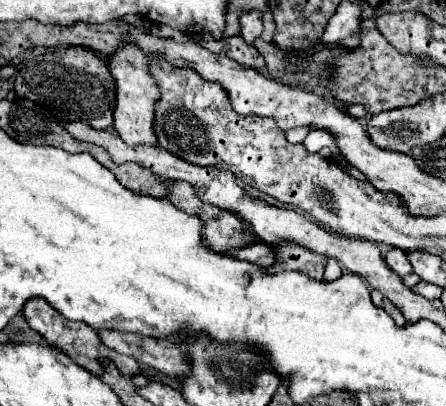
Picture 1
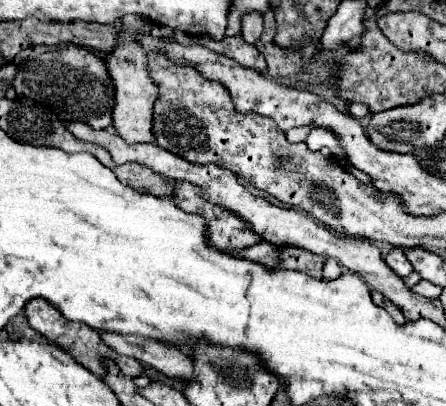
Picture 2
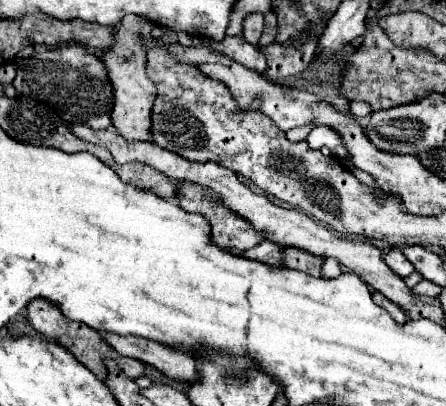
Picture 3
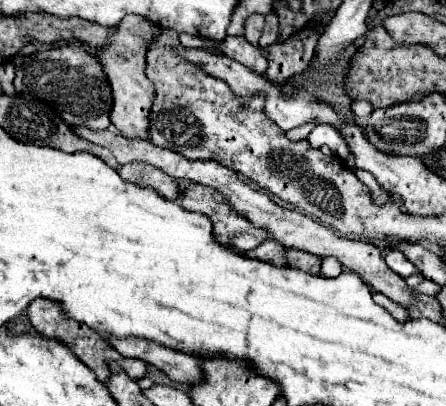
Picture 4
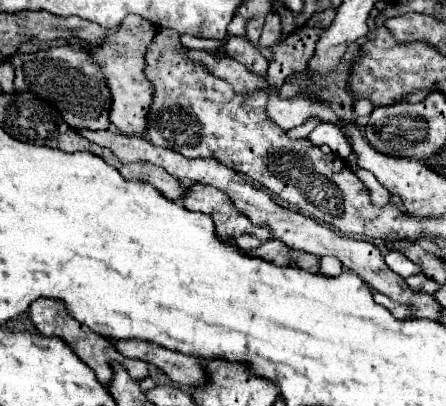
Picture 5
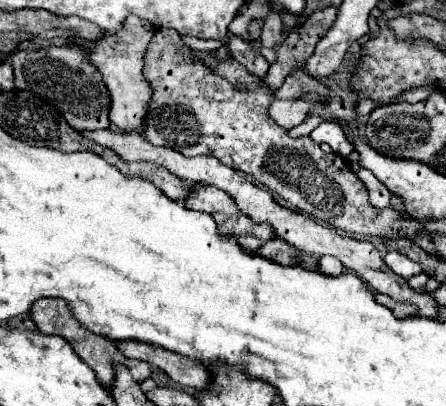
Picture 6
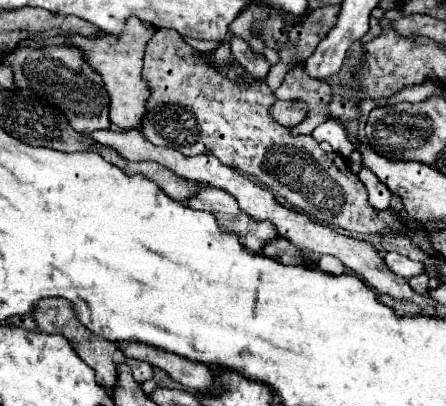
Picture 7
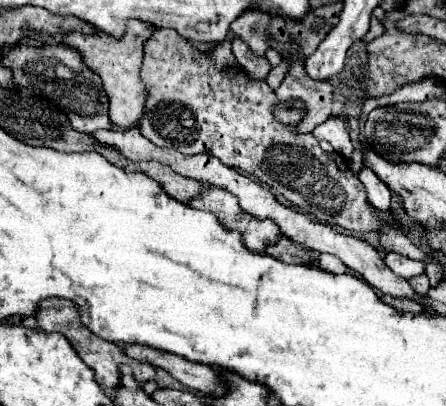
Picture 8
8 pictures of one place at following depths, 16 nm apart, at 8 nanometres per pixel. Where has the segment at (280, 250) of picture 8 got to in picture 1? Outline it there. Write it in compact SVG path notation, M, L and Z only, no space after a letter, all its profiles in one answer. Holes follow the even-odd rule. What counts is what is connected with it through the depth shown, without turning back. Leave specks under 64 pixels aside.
M266 242L252 244L252 248L240 248L240 252L230 252L230 254L240 258L240 260L248 260L248 262L260 264L260 266L272 266L274 264L274 252Z

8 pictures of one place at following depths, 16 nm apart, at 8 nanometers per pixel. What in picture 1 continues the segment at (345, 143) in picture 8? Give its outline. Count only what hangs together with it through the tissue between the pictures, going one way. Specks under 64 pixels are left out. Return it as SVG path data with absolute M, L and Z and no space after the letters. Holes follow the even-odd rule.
M310 130L310 134L304 138L302 144L304 144L304 148L306 148L310 154L322 150L324 146L336 150L336 140L334 140L334 136L332 136L330 132L326 132L326 130Z

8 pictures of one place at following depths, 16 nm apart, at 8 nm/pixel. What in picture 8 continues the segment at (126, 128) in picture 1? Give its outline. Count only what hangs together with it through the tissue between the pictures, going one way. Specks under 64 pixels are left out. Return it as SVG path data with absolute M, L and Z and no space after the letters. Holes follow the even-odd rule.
M130 20L130 24L126 24L126 32L122 34L122 38L114 38L108 34L100 34L100 36L64 36L64 44L76 48L84 62L100 74L102 82L104 82L104 90L110 98L110 120L112 124L120 126L120 128L136 128L138 120L144 114L144 104L148 98L148 90L144 86L144 82L140 80L140 66L142 66L142 58L144 58L144 44L146 40L152 36L154 28L150 28L146 22L140 20Z

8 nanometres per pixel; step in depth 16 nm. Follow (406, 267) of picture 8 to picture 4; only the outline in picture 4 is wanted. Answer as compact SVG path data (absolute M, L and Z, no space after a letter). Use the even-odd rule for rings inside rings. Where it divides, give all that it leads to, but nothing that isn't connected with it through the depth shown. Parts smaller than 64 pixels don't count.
M392 248L392 250L386 254L384 260L386 260L386 264L388 264L398 276L402 276L402 278L406 278L406 276L410 276L410 274L416 272L416 266L410 264L410 260L408 260L400 250L396 250L396 248Z

